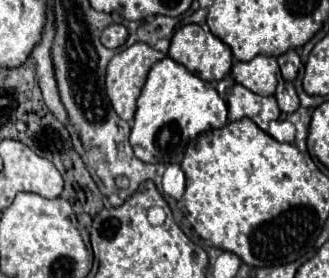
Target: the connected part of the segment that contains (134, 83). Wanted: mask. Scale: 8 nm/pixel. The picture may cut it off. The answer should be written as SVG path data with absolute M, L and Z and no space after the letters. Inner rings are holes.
M137 42L111 58L107 66L107 96L123 120L133 120L147 74L151 66L163 58L163 52L145 42Z

